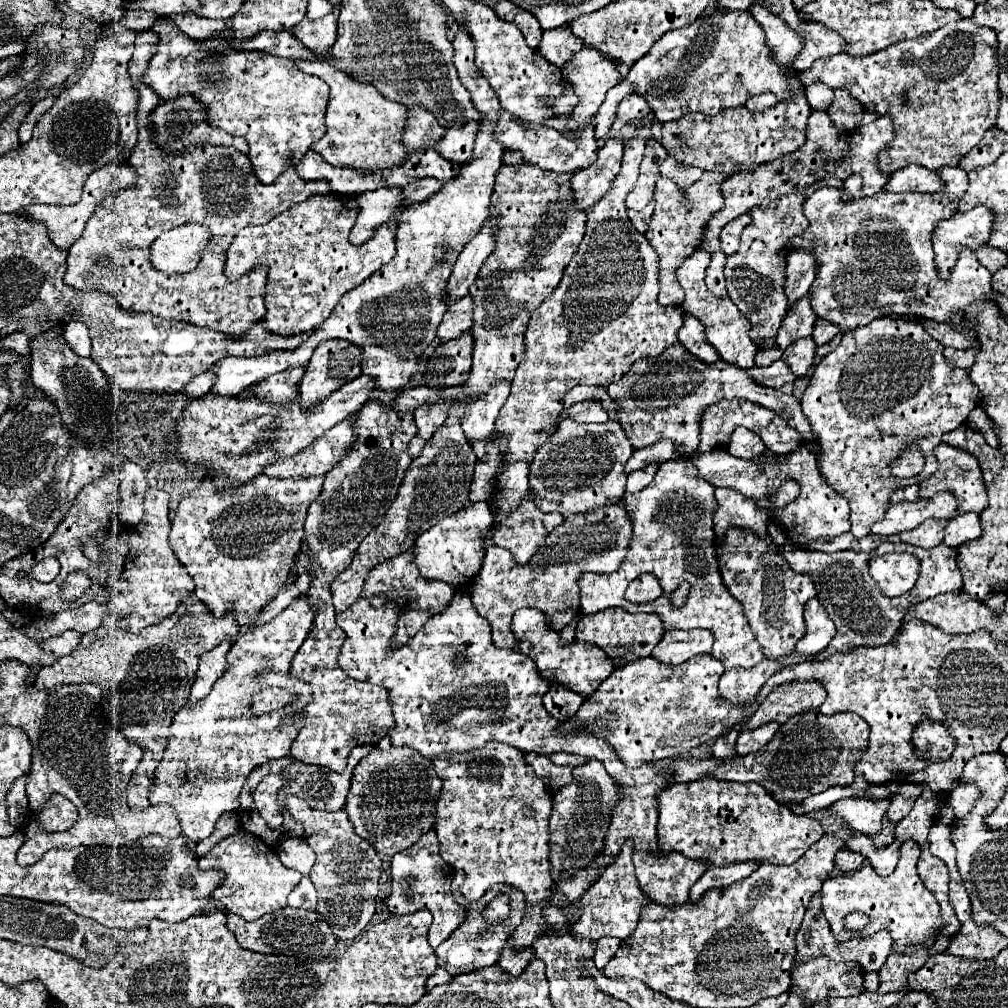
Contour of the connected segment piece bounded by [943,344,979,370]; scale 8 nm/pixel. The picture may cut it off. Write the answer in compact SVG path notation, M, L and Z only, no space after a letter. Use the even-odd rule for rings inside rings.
M975 344L975 348L971 348L971 350L955 350L955 348L945 348L943 352L945 352L943 356L945 356L951 364L955 364L955 366L959 366L959 368L969 370L969 368L971 368L971 364L975 362L977 352L979 352L979 344Z

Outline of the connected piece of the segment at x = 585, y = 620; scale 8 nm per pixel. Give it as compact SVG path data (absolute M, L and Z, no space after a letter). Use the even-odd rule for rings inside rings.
M609 608L605 612L597 612L593 616L583 616L577 624L575 638L597 644L599 648L603 648L609 654L615 668L621 668L623 664L651 656L651 650L663 638L663 620L655 614L629 614L619 608Z

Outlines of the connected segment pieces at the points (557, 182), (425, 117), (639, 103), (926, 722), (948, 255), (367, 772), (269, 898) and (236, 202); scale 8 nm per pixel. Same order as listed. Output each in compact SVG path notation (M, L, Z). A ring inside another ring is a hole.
M503 164L495 176L495 190L491 196L489 216L495 212L499 216L499 232L495 232L495 250L485 260L475 284L469 288L469 296L475 302L473 312L473 368L469 380L463 386L463 398L479 398L485 396L495 380L513 380L515 368L523 362L525 356L525 330L531 312L539 308L539 304L557 288L571 256L577 252L583 234L587 212L575 210L573 192L571 192L571 176L573 174L557 174L541 170L535 164L519 164L507 166Z
M411 106L409 108L409 118L407 118L407 128L403 132L403 144L407 152L415 152L427 146L437 144L445 136L445 128L439 126L437 118L427 112L425 108Z
M629 96L623 100L623 104L619 104L617 116L623 124L637 124L641 122L647 114L649 114L649 104L645 98L641 96Z
M931 718L919 720L911 742L915 744L915 756L931 762L949 760L949 756L957 746L957 740L949 732L947 724L935 722Z
M977 206L969 212L955 212L951 218L935 224L933 250L935 268L941 280L947 280L951 268L957 264L963 248L975 250L989 240L993 228L993 212L985 206Z
M393 746L391 750L375 748L353 770L345 812L349 814L349 820L355 826L355 834L367 840L375 848L375 852L379 852L381 856L395 856L397 852L411 848L425 832L433 828L435 804L439 800L439 794L441 794L441 780L433 770L431 760L419 756L419 752L415 752L413 748L397 748L397 746Z
M239 830L233 836L227 836L207 856L199 858L199 870L225 872L223 884L215 888L215 894L211 894L211 898L227 912L233 912L249 922L261 918L263 914L271 914L275 910L285 908L289 892L303 878L299 872L285 868L277 858L277 854L263 840L259 840L255 834L245 830Z
M137 88L139 90L139 108L137 108L137 116L139 116L139 142L129 158L129 164L137 170L137 186L135 188L127 188L123 192L117 194L117 198L105 198L99 208L93 212L93 216L89 218L83 236L71 246L69 254L67 254L67 274L65 274L65 284L75 288L75 290L91 290L87 286L95 286L95 290L101 292L109 292L111 296L117 298L117 302L121 304L123 310L129 312L151 312L159 318L167 318L167 320L181 320L181 322L191 322L195 326L207 326L213 328L217 332L223 332L225 336L231 338L241 338L245 336L245 332L249 332L249 328L263 320L265 316L265 278L267 272L265 268L257 268L251 274L245 274L241 280L237 282L229 282L223 274L225 268L225 252L233 240L233 236L249 226L249 224L267 224L271 218L275 218L277 214L281 214L283 210L315 196L315 194L331 194L331 186L325 180L315 180L315 182L305 182L303 178L297 176L295 168L287 168L279 178L277 184L273 186L263 186L257 176L253 174L251 162L245 154L241 154L235 148L219 148L213 144L205 144L199 150L193 150L185 156L167 156L163 150L159 150L159 146L153 142L153 130L149 128L149 114L155 108L155 104L159 102L159 96L155 92L151 92L149 88ZM187 222L197 222L197 224L207 224L213 232L213 240L209 242L209 246L203 252L203 258L199 262L199 266L189 272L189 274L181 274L181 276L169 276L165 272L159 272L151 266L151 254L149 248L155 242L155 238L165 232L171 230L173 226L179 224L187 224ZM97 256L109 256L111 262L109 266L99 266L97 264Z

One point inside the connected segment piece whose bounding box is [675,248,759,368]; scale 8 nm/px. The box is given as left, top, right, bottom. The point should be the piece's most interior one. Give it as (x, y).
(727, 331)

